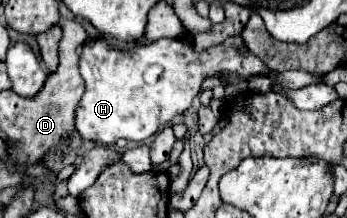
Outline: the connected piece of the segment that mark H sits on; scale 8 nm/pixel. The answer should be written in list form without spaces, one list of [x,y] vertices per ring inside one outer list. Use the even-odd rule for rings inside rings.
[[[187,34],[183,38],[161,38],[147,44],[137,44],[133,48],[113,48],[107,40],[87,40],[81,52],[81,76],[85,80],[85,94],[77,108],[77,132],[95,144],[113,144],[119,138],[141,142],[153,136],[159,128],[167,126],[175,114],[183,114],[193,98],[201,92],[201,82],[207,76],[219,72],[233,72],[243,78],[249,74],[265,74],[269,76],[269,68],[251,52],[243,54],[237,48],[241,46],[241,36],[231,36],[219,46],[211,46],[203,52],[193,50],[193,38]]]

